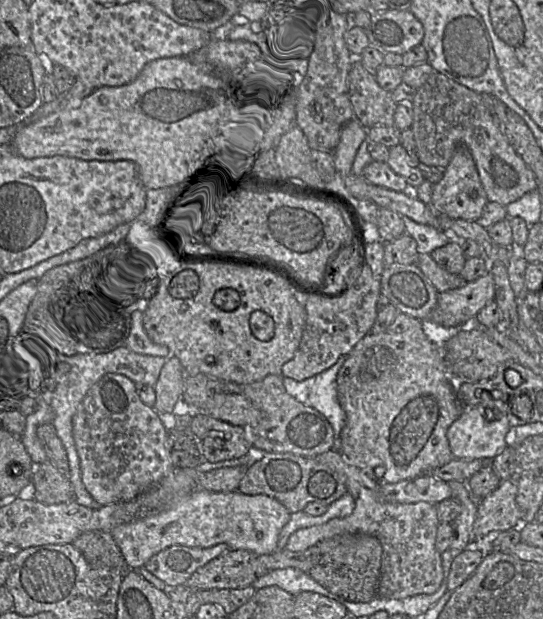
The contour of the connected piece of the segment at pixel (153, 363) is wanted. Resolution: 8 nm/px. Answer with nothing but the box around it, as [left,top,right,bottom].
[18,338,166,509]

